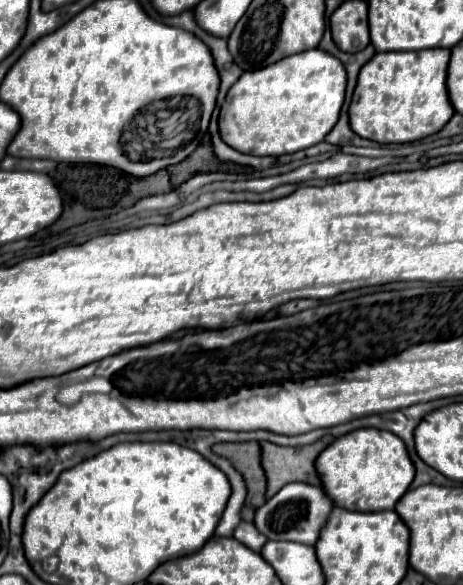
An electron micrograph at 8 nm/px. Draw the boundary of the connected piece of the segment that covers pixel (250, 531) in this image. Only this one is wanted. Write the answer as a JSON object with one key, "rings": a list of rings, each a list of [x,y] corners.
{"rings":[[[240,522],[240,526],[234,530],[234,538],[238,542],[242,542],[244,546],[248,546],[250,550],[254,550],[254,552],[260,552],[264,542],[268,540],[264,534],[260,534],[256,530],[256,526],[252,522]]]}

